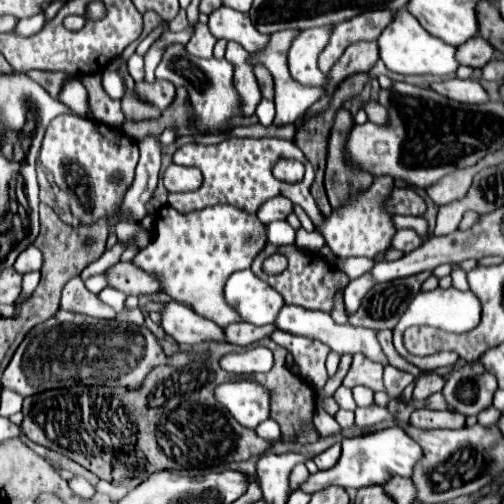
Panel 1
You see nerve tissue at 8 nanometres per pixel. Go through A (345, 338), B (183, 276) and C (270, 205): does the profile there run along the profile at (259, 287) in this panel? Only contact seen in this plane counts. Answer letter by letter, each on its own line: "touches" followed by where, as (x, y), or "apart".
A: touches (277, 313)
B: touches (224, 297)
C: apart

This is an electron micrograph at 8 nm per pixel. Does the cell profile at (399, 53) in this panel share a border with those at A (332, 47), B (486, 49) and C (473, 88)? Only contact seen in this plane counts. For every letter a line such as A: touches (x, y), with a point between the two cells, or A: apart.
A: touches (386, 25)
B: touches (456, 57)
C: touches (444, 77)

